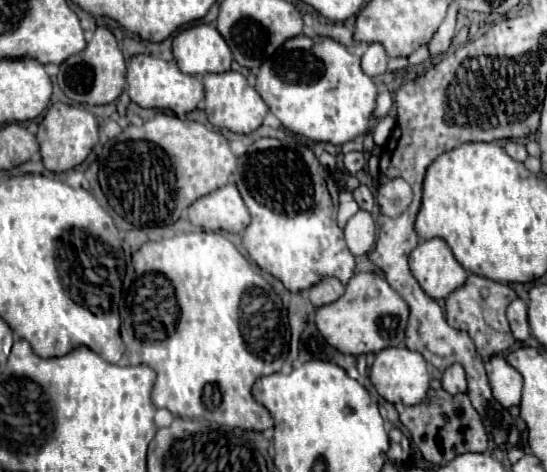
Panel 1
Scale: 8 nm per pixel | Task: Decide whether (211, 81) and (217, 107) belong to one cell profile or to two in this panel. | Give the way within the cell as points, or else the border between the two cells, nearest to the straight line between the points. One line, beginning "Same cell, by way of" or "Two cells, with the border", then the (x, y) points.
Same cell, by way of (214, 94)

